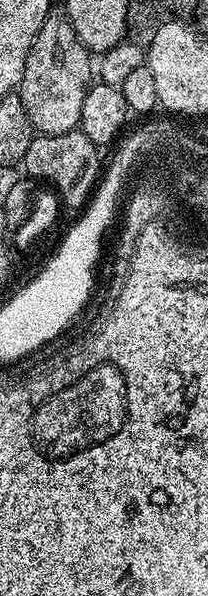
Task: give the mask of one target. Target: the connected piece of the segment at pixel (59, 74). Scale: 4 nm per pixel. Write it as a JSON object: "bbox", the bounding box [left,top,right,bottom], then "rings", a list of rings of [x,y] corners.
{"bbox":[17,16,93,135],"rings":[[[48,16],[37,39],[33,39],[17,92],[36,131],[61,135],[72,132],[81,119],[81,103],[85,103],[87,90],[93,84],[93,57],[81,43],[70,21],[55,16]]]}

